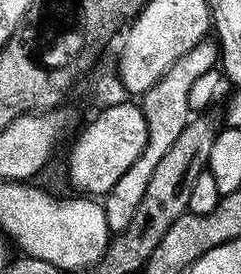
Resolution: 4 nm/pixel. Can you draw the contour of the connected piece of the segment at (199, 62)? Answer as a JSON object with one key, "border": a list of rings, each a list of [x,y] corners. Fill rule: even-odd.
{"border":[[[212,40],[204,41],[166,71],[164,78],[158,80],[150,88],[148,94],[142,98],[144,115],[148,125],[146,150],[142,152],[138,164],[134,164],[134,168],[130,168],[130,172],[126,172],[126,176],[122,176],[122,180],[118,180],[118,184],[114,184],[114,188],[102,202],[113,235],[120,234],[126,228],[130,228],[134,216],[138,216],[138,208],[142,205],[142,200],[146,200],[146,188],[150,188],[158,164],[162,164],[166,152],[170,152],[170,148],[174,148],[178,136],[182,136],[182,132],[188,127],[190,91],[194,88],[194,84],[198,84],[198,80],[202,80],[202,76],[206,76],[206,72],[217,69],[221,62],[222,51],[219,45]]]}

